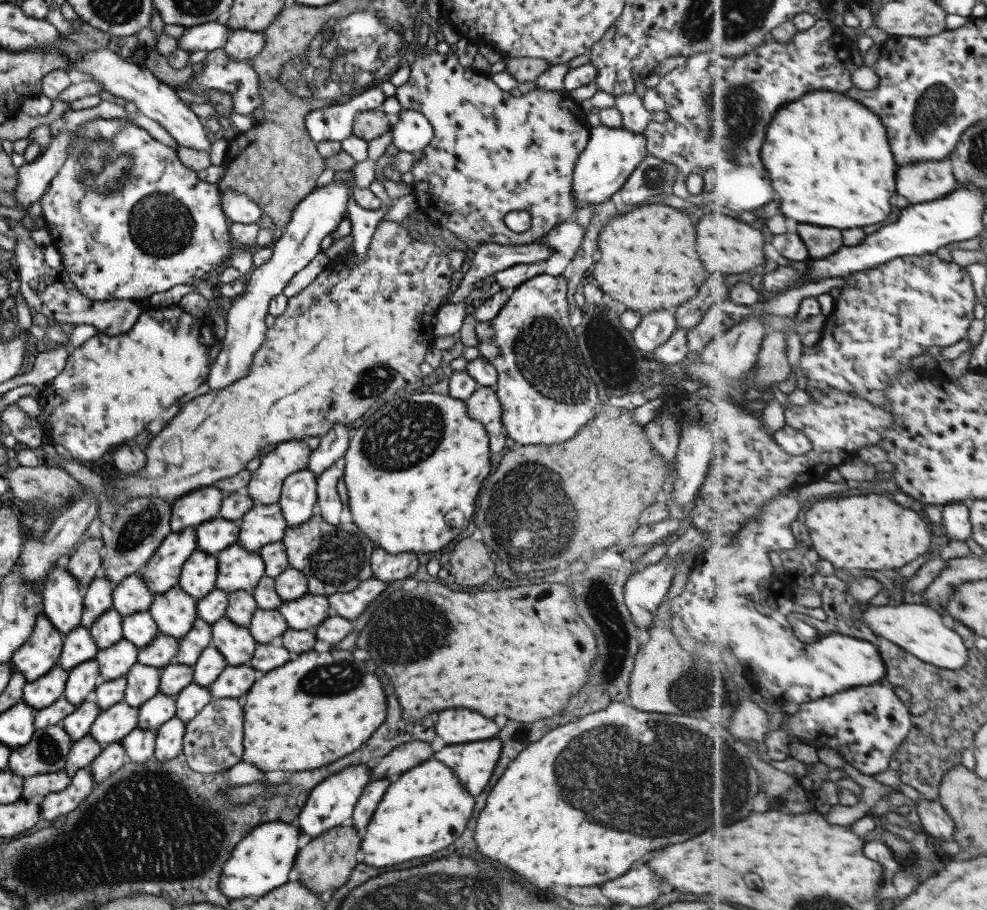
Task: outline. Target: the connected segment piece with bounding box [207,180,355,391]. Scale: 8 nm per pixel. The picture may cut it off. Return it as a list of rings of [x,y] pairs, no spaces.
[[[354,180],[347,182],[329,182],[321,188],[315,188],[295,206],[292,217],[284,226],[282,235],[271,242],[272,254],[265,264],[252,269],[244,278],[246,288],[243,294],[231,303],[225,316],[225,334],[222,345],[213,364],[209,368],[207,384],[209,391],[225,388],[233,381],[247,375],[253,353],[260,348],[266,331],[263,319],[268,313],[268,302],[281,293],[289,280],[301,268],[305,268],[315,254],[321,251],[319,244],[329,232],[337,228],[344,218],[347,200],[354,187]]]

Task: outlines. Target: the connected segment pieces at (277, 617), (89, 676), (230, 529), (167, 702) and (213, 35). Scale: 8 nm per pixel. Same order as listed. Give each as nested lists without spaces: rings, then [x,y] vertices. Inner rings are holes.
[[[256,608],[247,628],[256,644],[270,644],[277,642],[288,626],[278,609],[259,610]]]
[[[95,660],[77,665],[67,673],[62,698],[71,706],[79,706],[81,702],[91,698],[91,693],[99,682],[99,670]]]
[[[216,516],[195,527],[196,550],[215,555],[220,550],[235,544],[239,534],[239,521],[225,520]]]
[[[158,692],[138,706],[137,727],[143,728],[143,730],[156,730],[174,716],[174,697]]]
[[[223,19],[187,27],[176,40],[176,48],[189,53],[197,52],[197,50],[212,51],[224,46],[227,31],[228,28],[223,23]]]

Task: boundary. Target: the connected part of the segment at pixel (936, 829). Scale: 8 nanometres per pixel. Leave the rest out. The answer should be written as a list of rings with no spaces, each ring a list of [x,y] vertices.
[[[919,796],[918,804],[915,808],[927,834],[940,841],[954,838],[957,824],[949,816],[942,803]]]

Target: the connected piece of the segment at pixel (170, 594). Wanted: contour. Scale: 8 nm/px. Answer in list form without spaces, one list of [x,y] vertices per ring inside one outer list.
[[[177,585],[152,596],[147,611],[158,633],[167,634],[177,641],[187,634],[197,619],[196,599]]]

